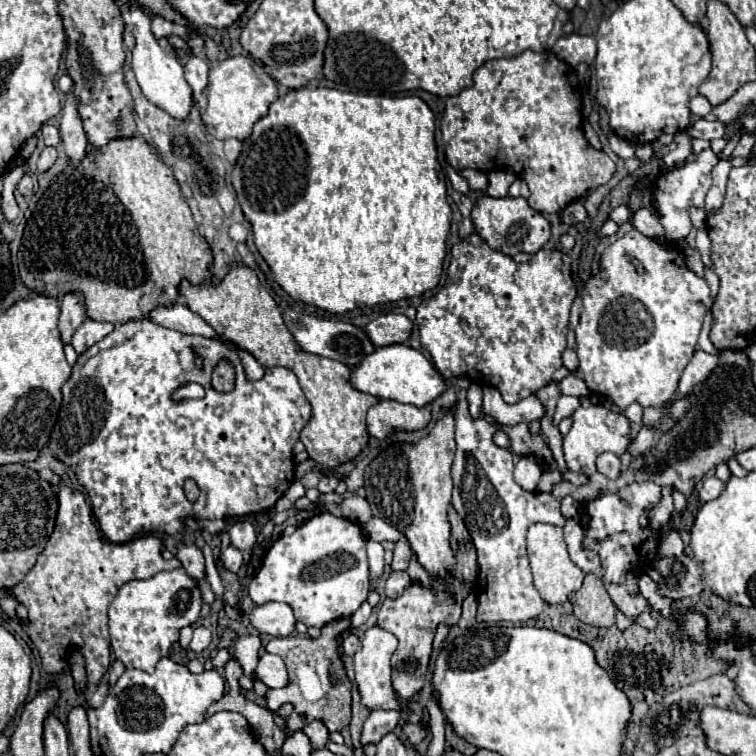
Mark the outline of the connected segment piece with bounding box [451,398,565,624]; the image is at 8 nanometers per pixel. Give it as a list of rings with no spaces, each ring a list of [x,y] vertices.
[[[459,398],[457,410],[455,410],[455,442],[457,452],[453,458],[451,478],[453,478],[453,500],[457,514],[463,518],[473,544],[477,548],[477,562],[479,562],[479,610],[477,620],[479,622],[527,622],[541,614],[545,602],[541,600],[539,592],[533,588],[531,568],[525,554],[525,534],[527,528],[535,522],[551,522],[555,526],[563,526],[565,518],[559,512],[559,502],[551,494],[543,492],[525,492],[515,480],[513,480],[513,454],[507,448],[501,448],[493,442],[493,436],[501,428],[497,424],[487,422],[483,416],[473,418],[469,414],[469,402],[467,398]]]

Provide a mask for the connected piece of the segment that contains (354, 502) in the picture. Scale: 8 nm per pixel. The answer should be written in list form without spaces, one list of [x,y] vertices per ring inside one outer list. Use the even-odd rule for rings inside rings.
[[[353,494],[349,498],[343,498],[341,508],[343,508],[345,518],[349,518],[351,522],[365,524],[369,520],[369,504],[367,504],[365,498],[361,498],[357,494]]]

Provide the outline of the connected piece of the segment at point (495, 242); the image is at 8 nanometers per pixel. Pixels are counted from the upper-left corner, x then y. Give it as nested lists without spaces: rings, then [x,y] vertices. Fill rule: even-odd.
[[[483,196],[471,212],[475,232],[497,252],[507,256],[515,256],[519,252],[535,254],[551,236],[549,222],[533,208],[529,208],[527,200],[523,198],[491,198]]]

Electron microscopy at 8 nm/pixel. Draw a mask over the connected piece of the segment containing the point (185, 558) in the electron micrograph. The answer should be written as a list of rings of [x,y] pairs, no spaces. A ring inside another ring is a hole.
[[[181,544],[177,548],[177,558],[183,564],[183,568],[187,570],[187,574],[193,576],[195,580],[199,580],[205,574],[205,558],[203,558],[203,552],[195,544],[193,546]]]

